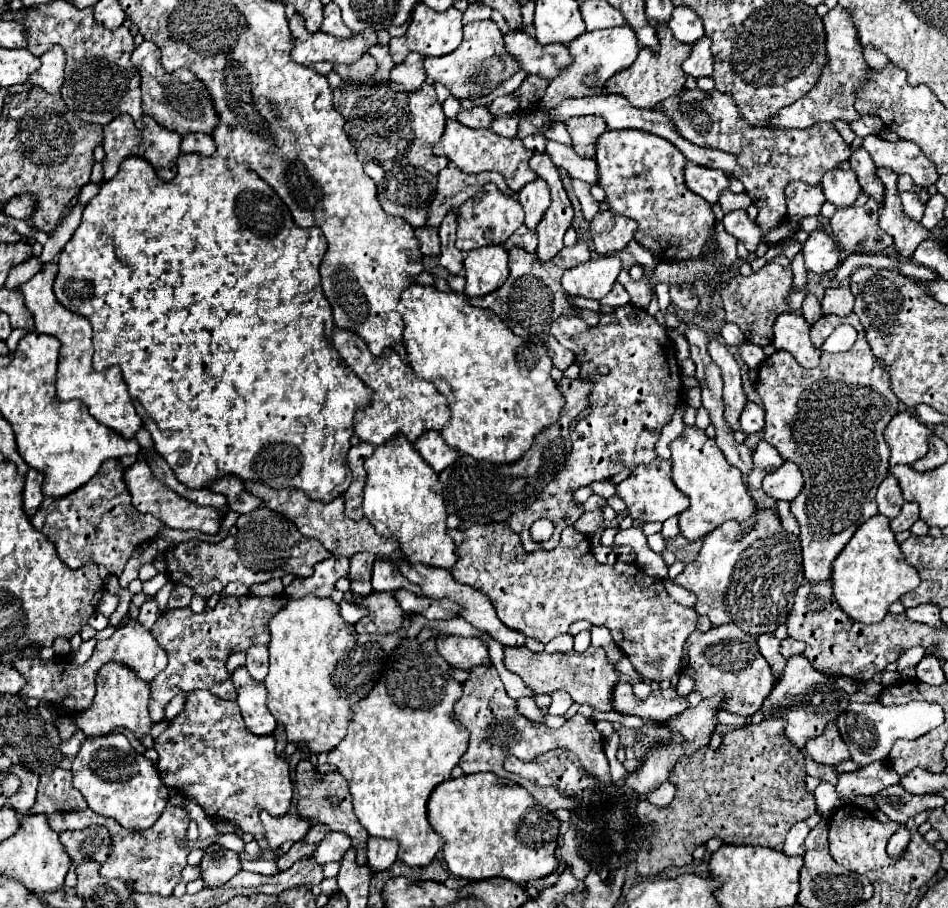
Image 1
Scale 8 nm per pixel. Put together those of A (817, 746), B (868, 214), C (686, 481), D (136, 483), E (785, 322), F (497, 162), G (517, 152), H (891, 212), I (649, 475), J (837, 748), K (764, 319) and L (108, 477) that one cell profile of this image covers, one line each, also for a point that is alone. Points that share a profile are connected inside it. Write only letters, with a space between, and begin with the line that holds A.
A J
B
C
D
E
F G
H
I
K
L

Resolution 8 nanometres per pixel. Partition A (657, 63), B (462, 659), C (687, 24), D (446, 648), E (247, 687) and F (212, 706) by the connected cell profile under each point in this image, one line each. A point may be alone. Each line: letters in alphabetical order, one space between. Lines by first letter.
A
B D
C
E
F

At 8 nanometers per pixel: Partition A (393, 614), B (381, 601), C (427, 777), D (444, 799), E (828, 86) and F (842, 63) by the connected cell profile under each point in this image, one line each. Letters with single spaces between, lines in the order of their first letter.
A B
C
D
E F

